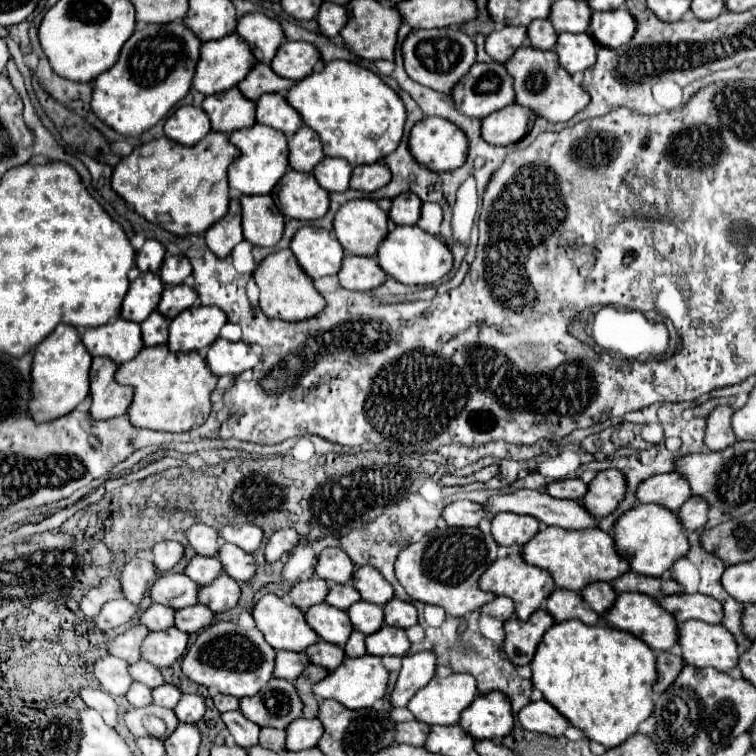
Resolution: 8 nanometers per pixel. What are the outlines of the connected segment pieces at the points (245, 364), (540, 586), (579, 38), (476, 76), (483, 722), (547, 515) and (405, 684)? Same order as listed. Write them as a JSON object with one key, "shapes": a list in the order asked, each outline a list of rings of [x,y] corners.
{"shapes":[[[[218,338],[206,354],[206,364],[214,376],[238,376],[244,370],[252,370],[258,362],[260,358],[250,350],[248,344],[228,342],[222,338]]],[[[520,552],[498,558],[480,578],[480,588],[486,592],[494,592],[496,596],[510,596],[516,606],[516,618],[528,620],[538,608],[544,606],[548,594],[552,594],[554,584],[548,572],[540,572],[540,568],[532,568],[532,564],[524,564],[524,556]]],[[[564,32],[564,34],[558,34],[558,42],[554,50],[558,52],[560,66],[566,72],[576,74],[576,72],[584,72],[596,62],[598,44],[588,34]]],[[[498,62],[474,64],[470,72],[450,90],[454,108],[472,118],[484,118],[514,102],[512,78]]],[[[500,690],[478,694],[476,700],[462,712],[460,726],[476,740],[502,740],[512,732],[514,726],[512,704],[508,704],[508,696],[504,696]]],[[[516,490],[512,494],[494,496],[484,508],[490,516],[498,512],[528,514],[546,526],[560,526],[566,530],[598,528],[598,518],[586,512],[580,500],[560,500],[536,490]]],[[[432,652],[404,656],[400,676],[392,692],[394,708],[404,708],[408,700],[434,678],[434,674],[436,674],[436,656]]]]}

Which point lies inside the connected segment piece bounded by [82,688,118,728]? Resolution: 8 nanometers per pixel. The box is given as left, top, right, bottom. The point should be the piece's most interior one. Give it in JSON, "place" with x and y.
{"place":[101,702]}

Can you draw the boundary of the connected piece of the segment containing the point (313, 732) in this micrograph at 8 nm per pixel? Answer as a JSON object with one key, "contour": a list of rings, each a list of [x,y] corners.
{"contour":[[[296,718],[292,724],[286,728],[286,750],[306,750],[318,744],[320,736],[324,734],[324,726],[320,724],[318,718]]]}

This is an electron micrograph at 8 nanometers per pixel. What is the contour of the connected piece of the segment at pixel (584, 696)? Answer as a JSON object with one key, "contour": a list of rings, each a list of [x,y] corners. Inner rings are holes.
{"contour":[[[566,620],[566,622],[558,622],[554,624],[544,636],[542,636],[542,642],[538,644],[538,650],[536,650],[536,656],[532,660],[532,682],[534,682],[534,688],[542,690],[544,698],[562,714],[570,720],[572,726],[580,728],[586,732],[586,736],[594,742],[600,742],[604,748],[614,748],[618,744],[622,744],[624,740],[628,740],[640,722],[644,722],[650,714],[652,714],[652,708],[654,708],[654,692],[652,692],[652,682],[656,682],[656,656],[652,652],[652,648],[648,648],[640,638],[632,636],[630,632],[624,632],[624,630],[616,630],[616,628],[610,628],[610,626],[586,626],[582,624],[580,620]]]}

